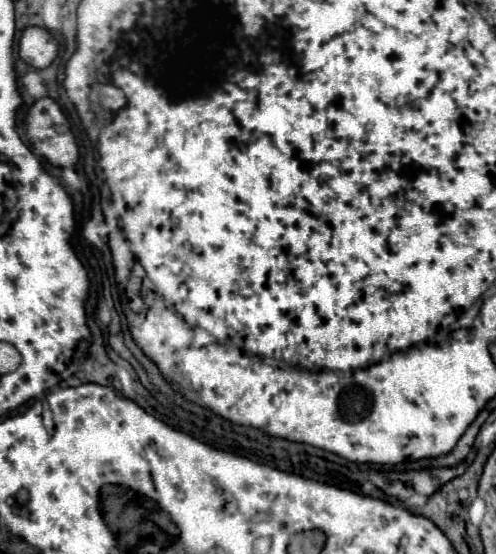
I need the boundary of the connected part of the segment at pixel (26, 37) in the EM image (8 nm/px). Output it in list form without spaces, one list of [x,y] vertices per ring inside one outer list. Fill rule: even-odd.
[[[27,27],[19,41],[19,55],[37,69],[49,67],[59,53],[57,39],[43,27]]]

